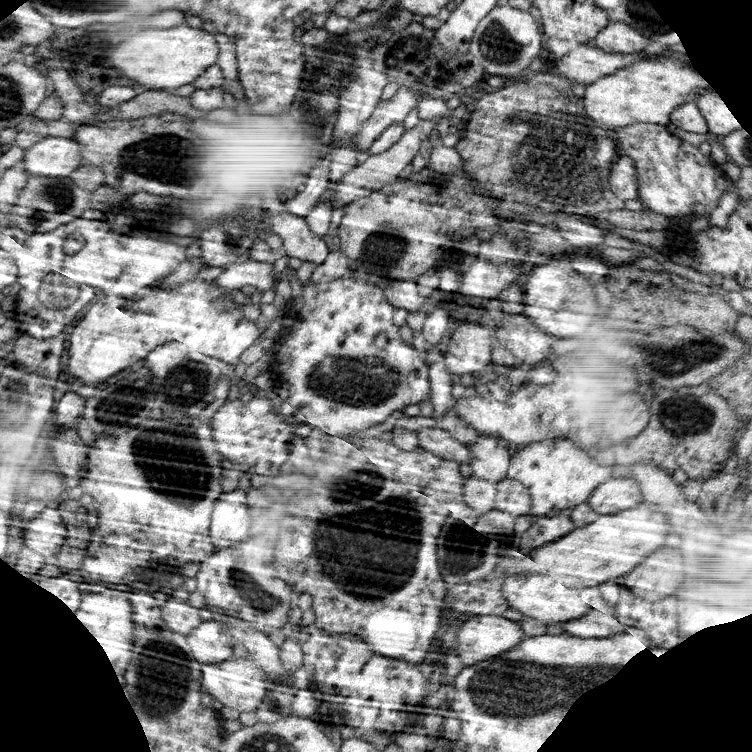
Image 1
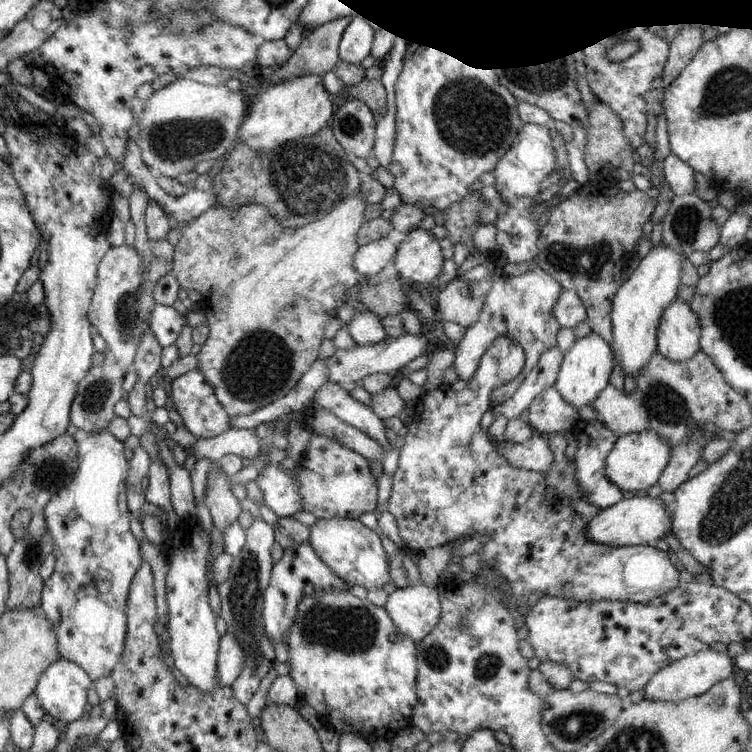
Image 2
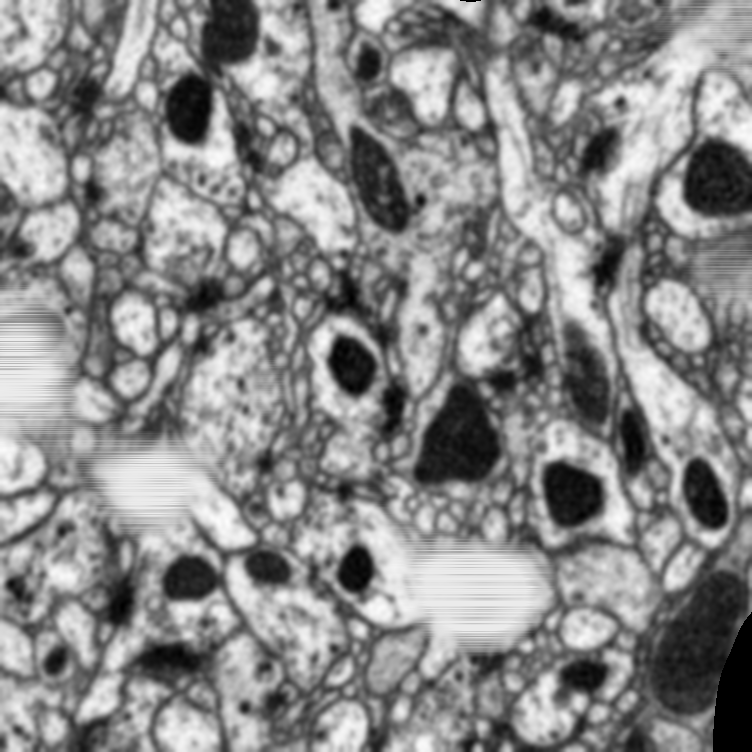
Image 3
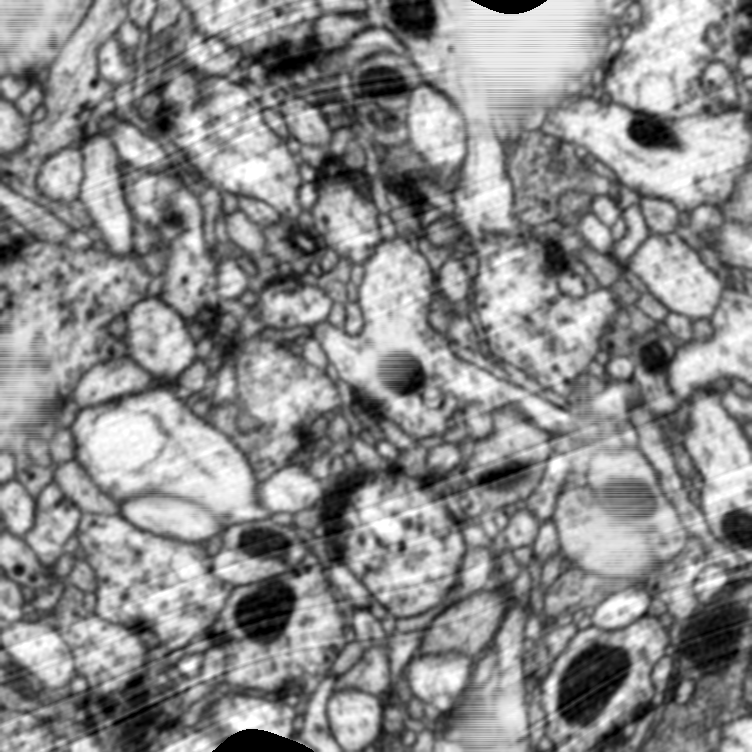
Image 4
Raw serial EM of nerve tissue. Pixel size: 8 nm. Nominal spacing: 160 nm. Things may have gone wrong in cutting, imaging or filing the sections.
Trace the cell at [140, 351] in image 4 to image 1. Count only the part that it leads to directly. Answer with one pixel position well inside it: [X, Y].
[612, 494]

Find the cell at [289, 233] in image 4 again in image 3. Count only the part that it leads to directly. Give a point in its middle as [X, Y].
[289, 234]

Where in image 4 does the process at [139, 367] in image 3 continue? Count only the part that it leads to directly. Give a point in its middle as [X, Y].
[108, 382]

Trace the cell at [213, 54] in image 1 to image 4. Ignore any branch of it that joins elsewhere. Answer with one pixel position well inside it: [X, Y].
[673, 273]

